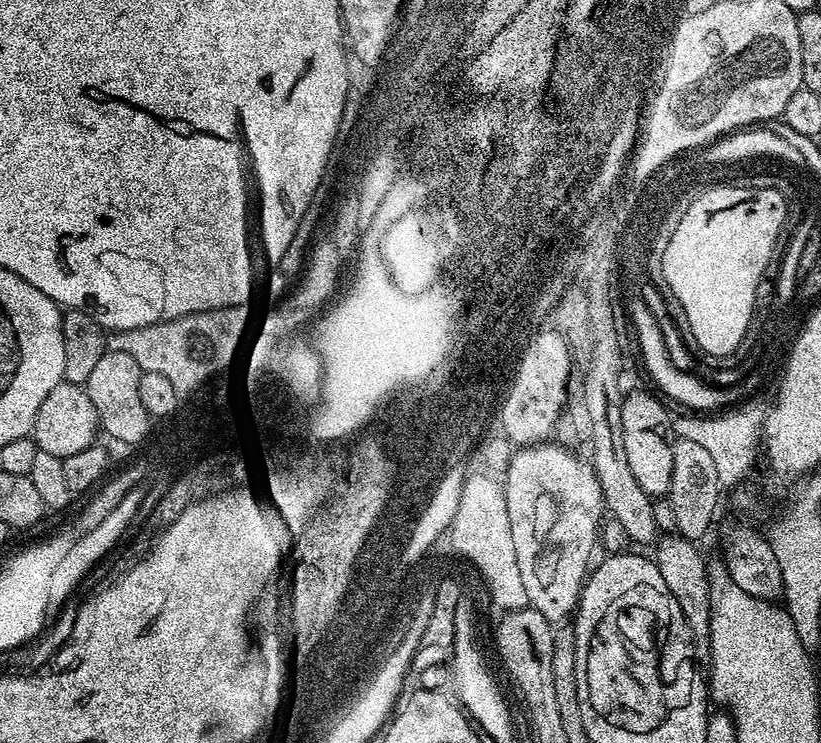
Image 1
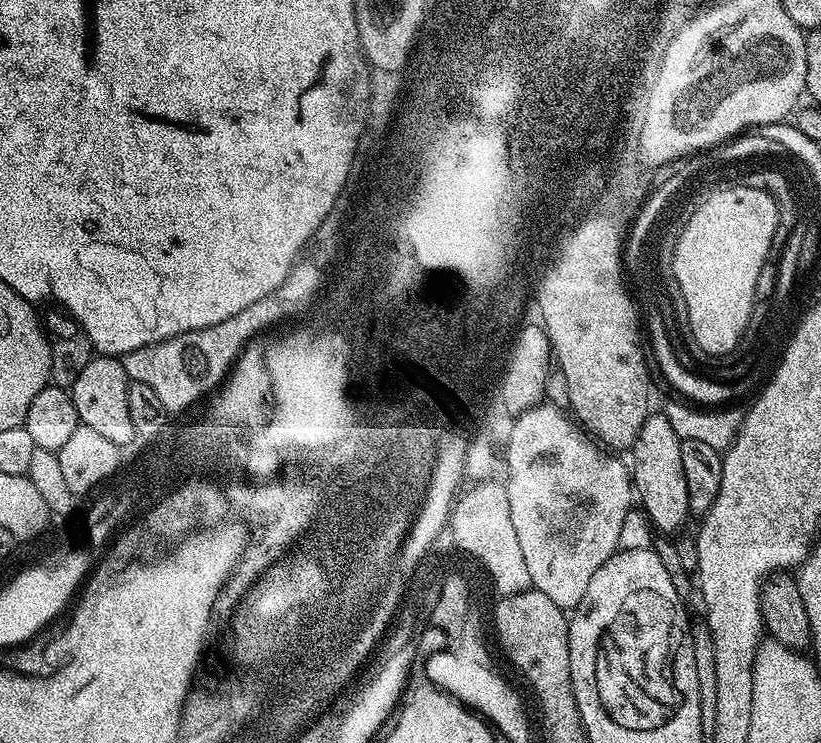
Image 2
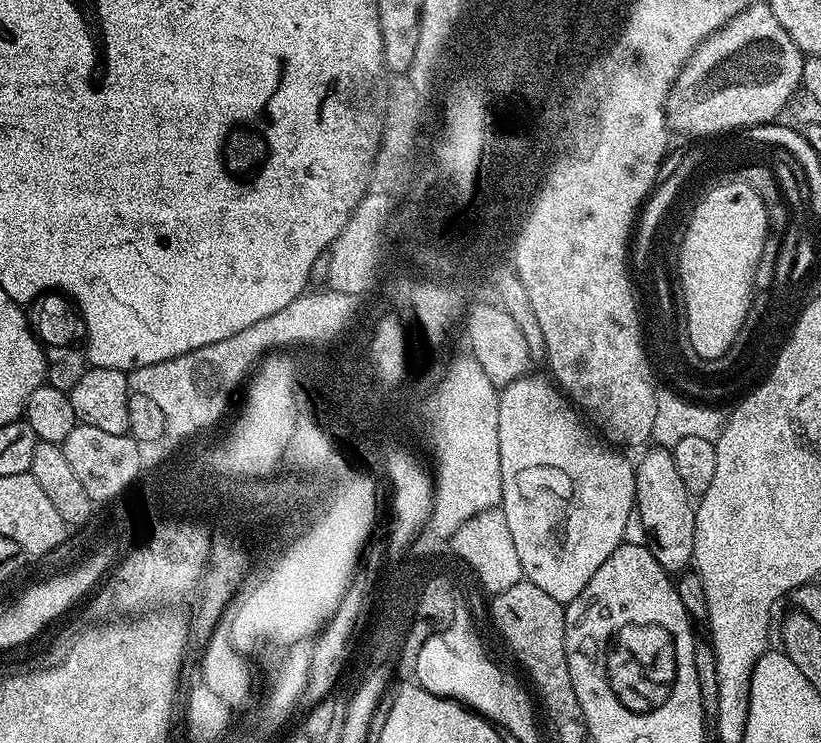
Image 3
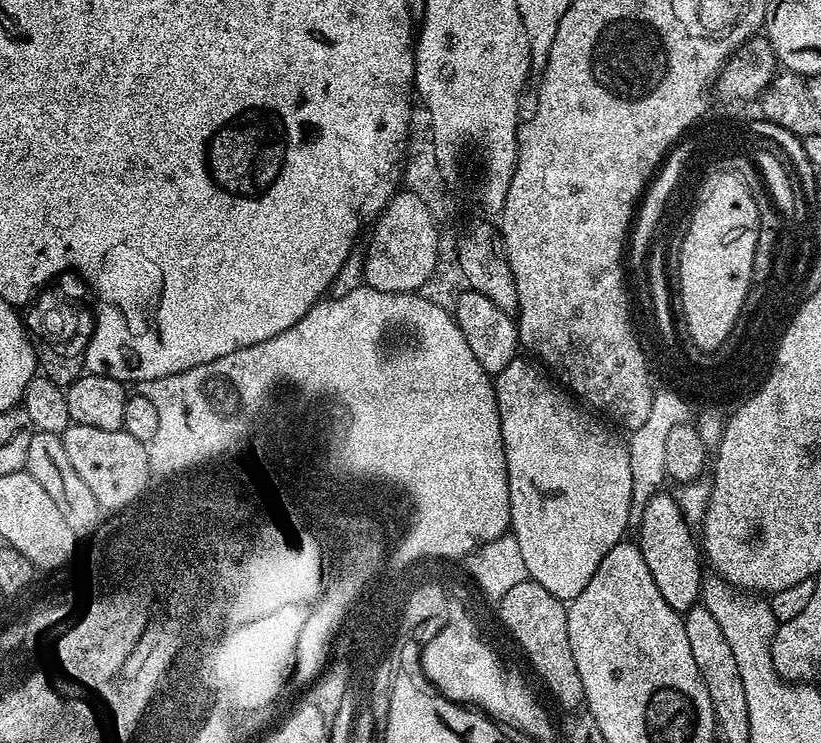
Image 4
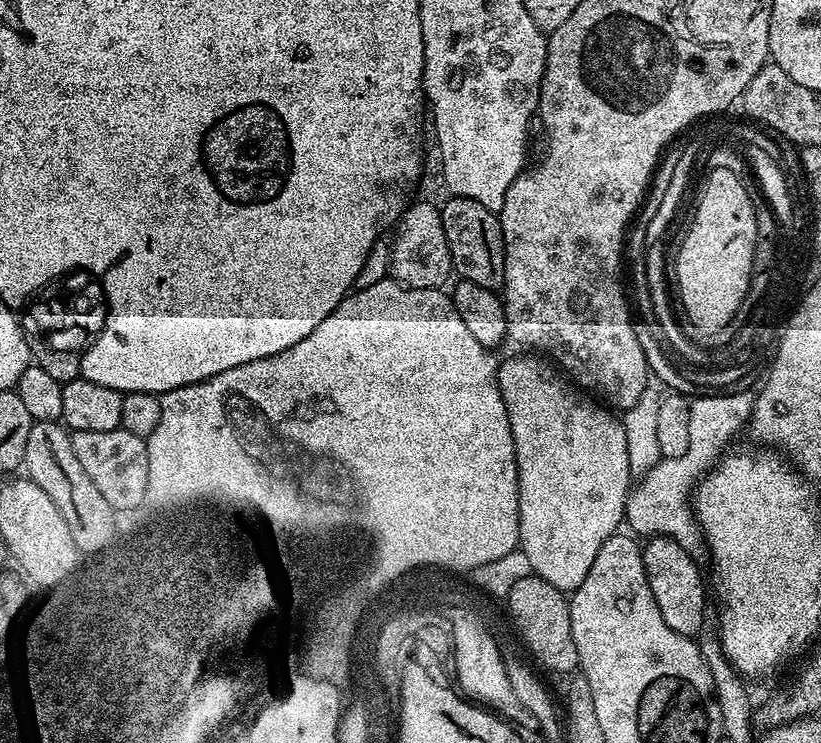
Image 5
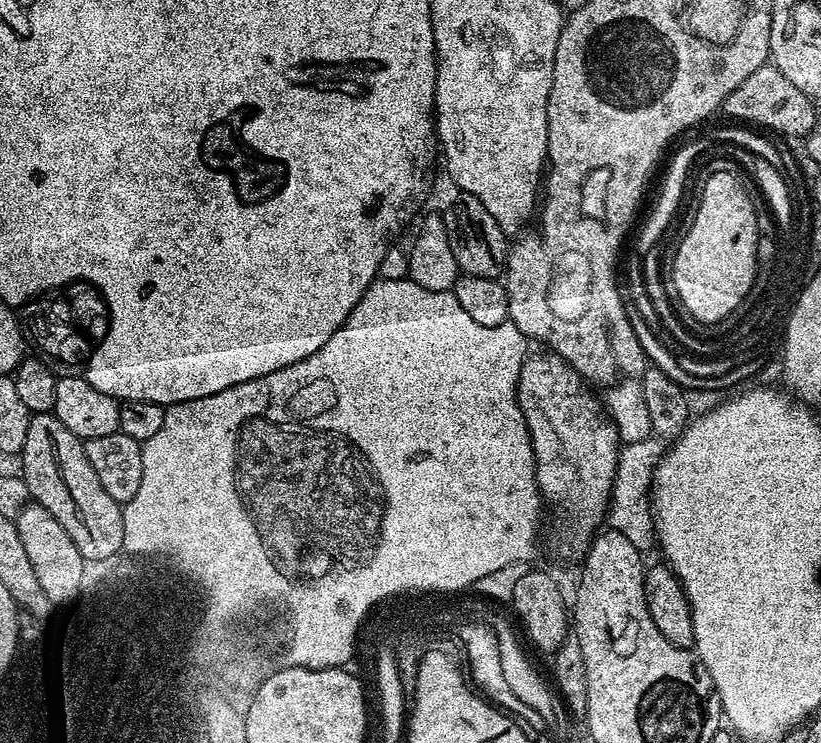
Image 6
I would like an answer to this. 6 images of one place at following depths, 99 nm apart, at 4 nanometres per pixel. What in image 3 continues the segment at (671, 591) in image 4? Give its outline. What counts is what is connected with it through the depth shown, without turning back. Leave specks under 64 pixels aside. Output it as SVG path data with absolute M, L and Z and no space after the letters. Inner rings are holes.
M659 446L653 449L641 458L640 464L638 460L635 465L636 509L642 516L648 549L654 558L658 558L658 566L670 574L680 574L692 564L696 504L678 475L671 451Z

